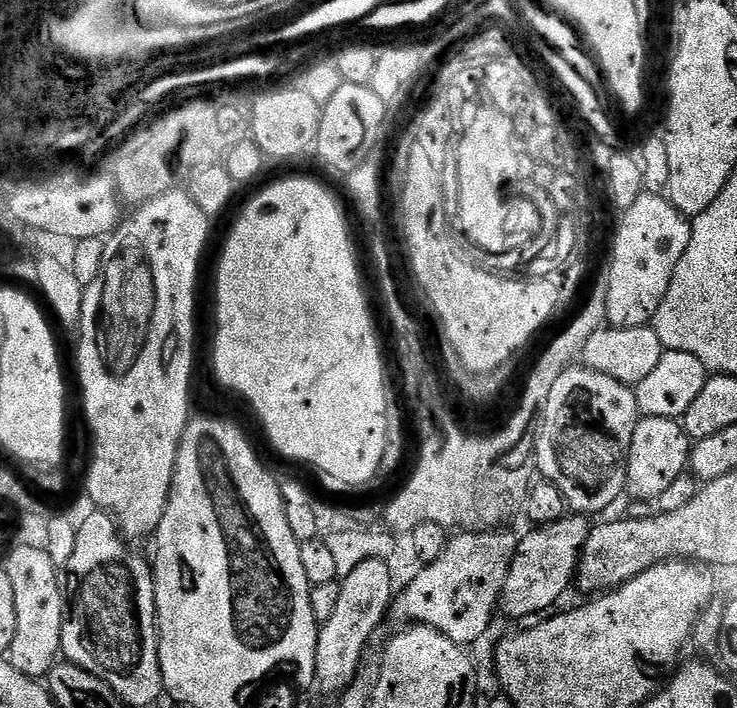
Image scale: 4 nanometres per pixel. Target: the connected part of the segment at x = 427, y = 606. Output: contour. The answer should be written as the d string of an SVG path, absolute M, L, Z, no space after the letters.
M497 530L494 532L460 532L453 535L448 545L438 554L434 562L423 565L420 573L395 593L390 609L391 619L404 620L409 625L425 624L450 638L461 646L469 646L475 640L480 640L488 632L492 624L492 615L497 615L500 596L506 586L506 578L510 574L510 566L516 557L517 533L512 530Z

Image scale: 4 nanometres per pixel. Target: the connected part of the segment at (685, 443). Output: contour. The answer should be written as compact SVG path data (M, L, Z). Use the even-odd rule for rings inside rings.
M641 416L634 426L634 438L630 438L627 495L633 501L659 501L660 496L666 494L667 488L685 475L690 464L692 446L693 441L680 420Z

